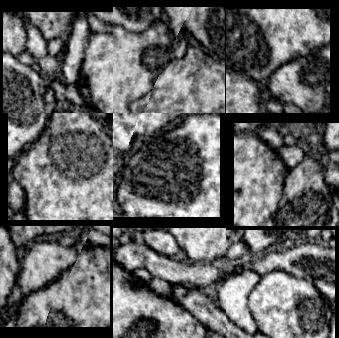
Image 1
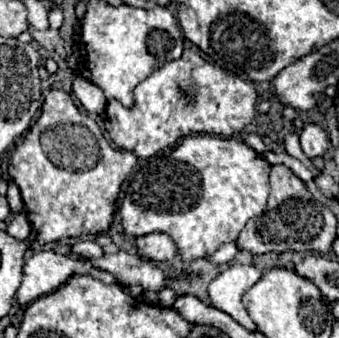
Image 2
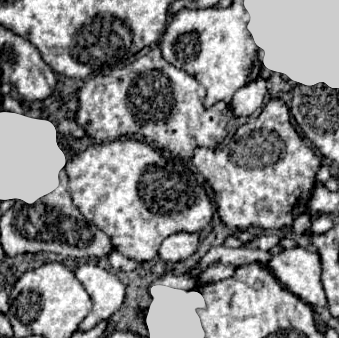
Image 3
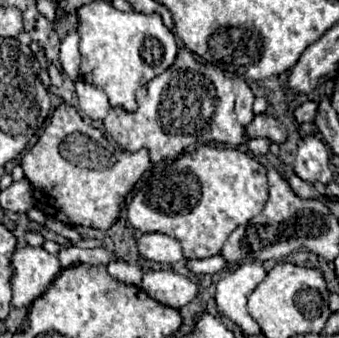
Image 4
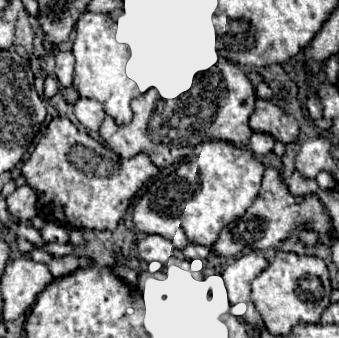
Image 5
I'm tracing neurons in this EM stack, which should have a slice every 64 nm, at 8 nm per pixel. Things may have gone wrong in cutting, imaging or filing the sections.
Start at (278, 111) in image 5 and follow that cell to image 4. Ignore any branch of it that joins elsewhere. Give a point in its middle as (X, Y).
(264, 126)

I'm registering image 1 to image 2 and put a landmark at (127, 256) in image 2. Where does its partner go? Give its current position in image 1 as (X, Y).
(134, 242)

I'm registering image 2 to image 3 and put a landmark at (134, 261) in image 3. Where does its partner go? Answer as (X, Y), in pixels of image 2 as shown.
(205, 255)

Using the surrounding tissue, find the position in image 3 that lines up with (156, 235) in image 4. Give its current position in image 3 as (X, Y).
(181, 232)

